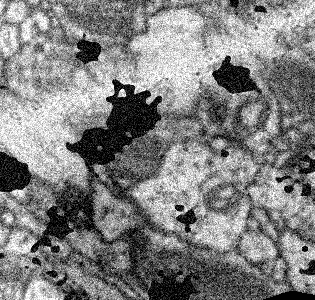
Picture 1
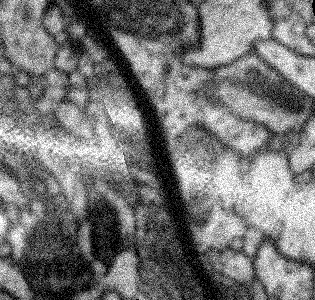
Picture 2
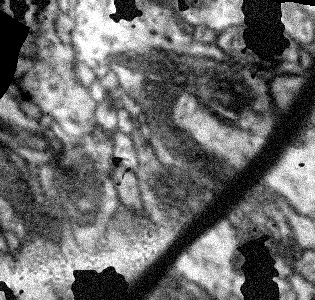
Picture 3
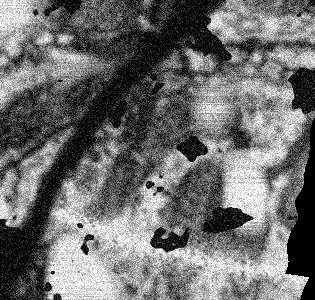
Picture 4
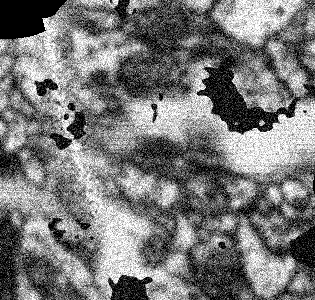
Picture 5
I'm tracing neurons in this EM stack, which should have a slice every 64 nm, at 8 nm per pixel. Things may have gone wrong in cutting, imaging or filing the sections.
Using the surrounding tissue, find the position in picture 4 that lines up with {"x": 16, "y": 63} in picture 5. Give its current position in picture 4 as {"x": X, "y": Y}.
{"x": 268, "y": 84}

